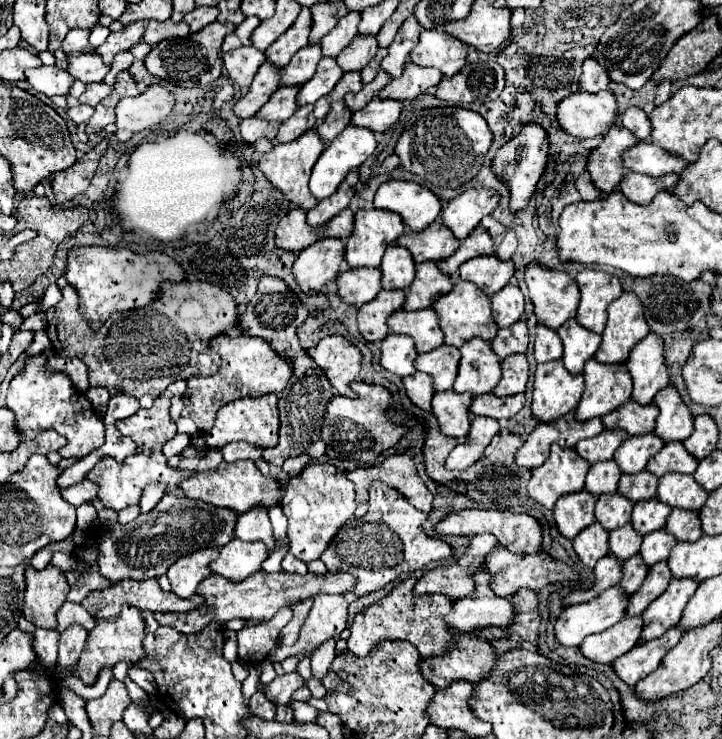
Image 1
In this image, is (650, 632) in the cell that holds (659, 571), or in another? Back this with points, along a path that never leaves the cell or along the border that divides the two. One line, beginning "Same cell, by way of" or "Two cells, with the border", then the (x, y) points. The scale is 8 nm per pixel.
Two cells, with the border (642, 616), (642, 613), (666, 591), (673, 578)

